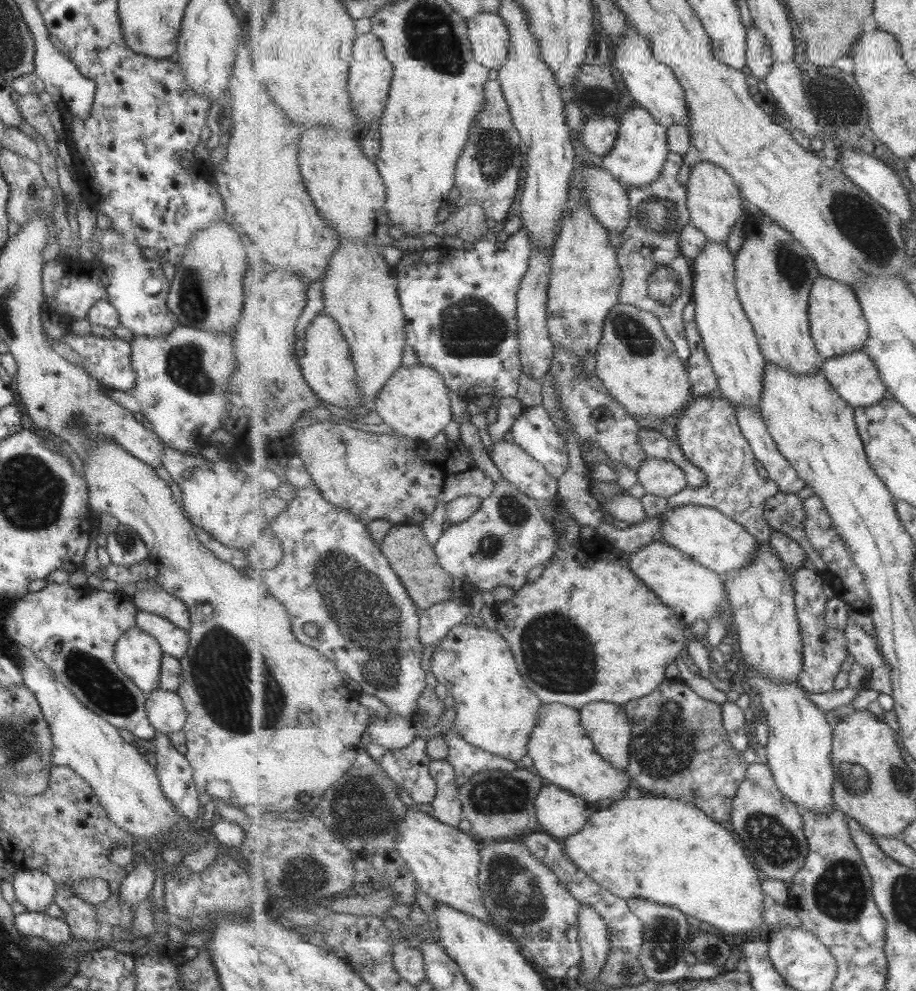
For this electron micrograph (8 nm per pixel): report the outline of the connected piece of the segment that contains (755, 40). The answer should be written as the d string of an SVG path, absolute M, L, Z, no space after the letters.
M756 26L748 30L747 34L747 67L753 76L764 80L772 71L774 60L771 56L771 44L763 32L759 32Z

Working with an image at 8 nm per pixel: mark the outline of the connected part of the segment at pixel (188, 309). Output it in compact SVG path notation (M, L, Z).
M224 221L210 224L192 236L180 264L174 267L173 280L165 300L166 308L181 326L231 333L241 316L244 297L242 281L248 267L239 235Z

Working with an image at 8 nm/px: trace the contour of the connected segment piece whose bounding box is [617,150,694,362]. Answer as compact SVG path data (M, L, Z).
M670 150L666 169L663 170L662 176L658 181L655 181L653 185L645 185L641 188L627 186L630 193L631 218L630 224L622 232L624 241L617 251L618 261L622 266L624 276L622 290L619 293L620 302L655 314L666 330L668 337L676 344L679 358L688 362L691 356L691 347L690 341L686 337L684 312L689 302L693 300L694 269L691 265L692 261L686 258L680 245L683 227L692 222L686 185L679 183L679 178L677 178L683 164L684 158L682 154L677 154Z

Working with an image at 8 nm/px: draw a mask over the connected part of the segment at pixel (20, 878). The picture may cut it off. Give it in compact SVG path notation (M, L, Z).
M17 868L9 881L15 900L20 902L27 912L43 912L45 906L53 902L55 883L47 874L31 868Z

